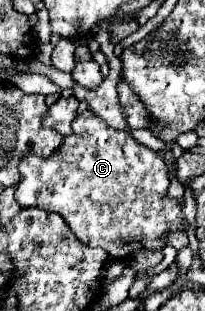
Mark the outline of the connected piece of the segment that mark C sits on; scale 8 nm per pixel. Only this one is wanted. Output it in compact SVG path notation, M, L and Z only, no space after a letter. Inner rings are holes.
M84 111L72 121L72 135L64 137L62 145L50 157L26 153L18 163L18 171L20 183L16 185L16 201L20 207L40 207L60 213L82 243L102 247L114 259L130 257L138 249L162 249L158 241L162 233L186 227L182 203L166 195L170 179L164 157L140 145L128 133L108 127L92 111Z

